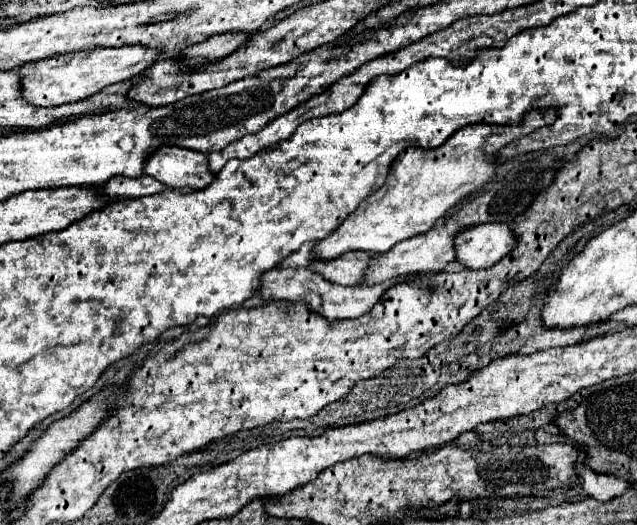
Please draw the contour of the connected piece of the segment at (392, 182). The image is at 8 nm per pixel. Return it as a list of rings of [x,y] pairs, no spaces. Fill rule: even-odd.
[[[553,110],[529,112],[523,118],[523,126],[493,126],[493,124],[471,124],[457,130],[445,144],[433,150],[409,146],[391,164],[385,184],[367,196],[355,212],[351,212],[343,224],[333,230],[327,238],[313,246],[313,260],[333,260],[349,250],[365,250],[373,254],[383,254],[391,250],[397,242],[427,232],[443,218],[459,200],[467,194],[479,190],[493,174],[495,160],[491,158],[499,148],[509,142],[531,134],[533,130],[547,126],[555,120]]]

